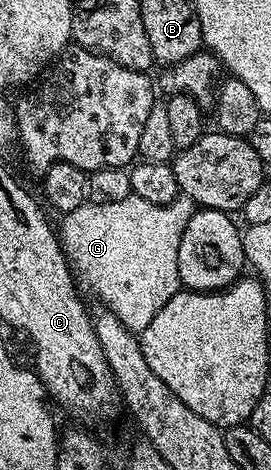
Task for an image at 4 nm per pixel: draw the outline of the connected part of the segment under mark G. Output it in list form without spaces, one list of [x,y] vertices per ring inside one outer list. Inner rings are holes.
[[[130,193],[124,200],[116,200],[116,204],[87,205],[68,212],[61,219],[60,241],[73,273],[99,298],[101,305],[111,310],[124,324],[124,328],[141,332],[152,324],[152,316],[172,300],[180,289],[178,281],[178,249],[184,228],[194,214],[196,203],[188,195],[179,193],[178,197],[166,206],[150,204],[140,196]]]

